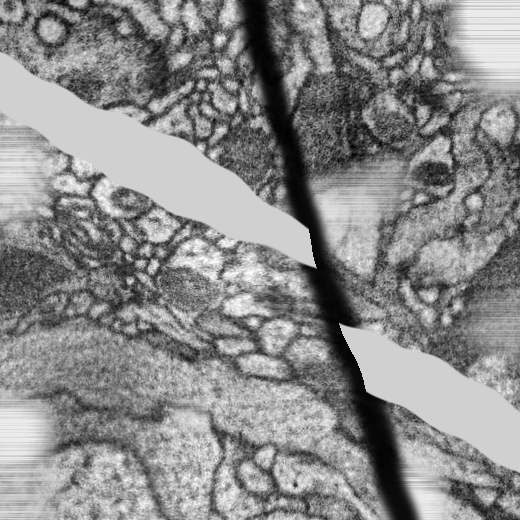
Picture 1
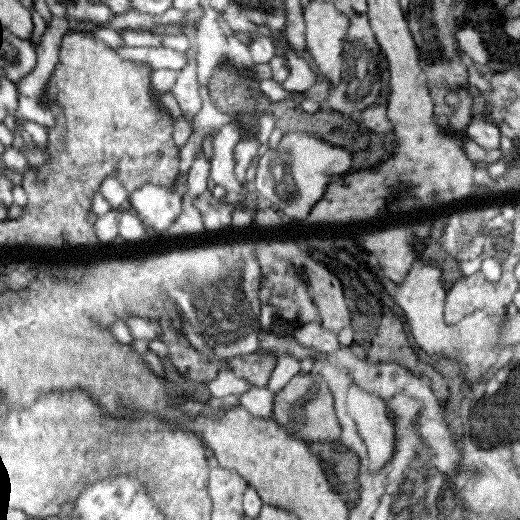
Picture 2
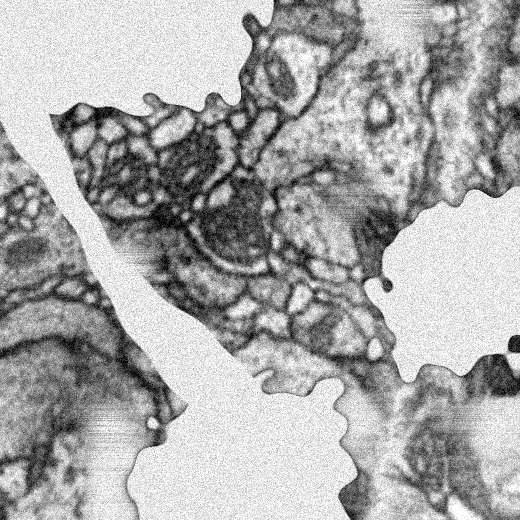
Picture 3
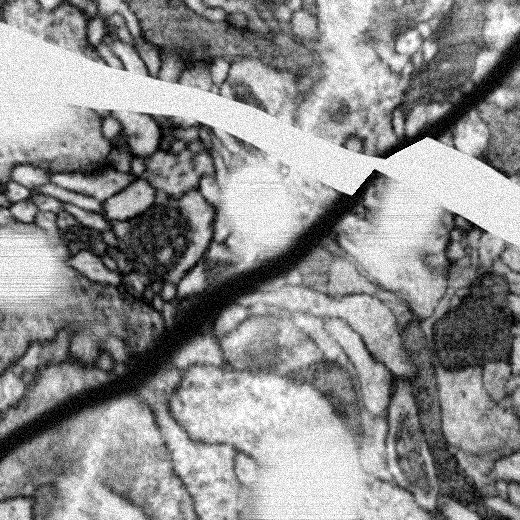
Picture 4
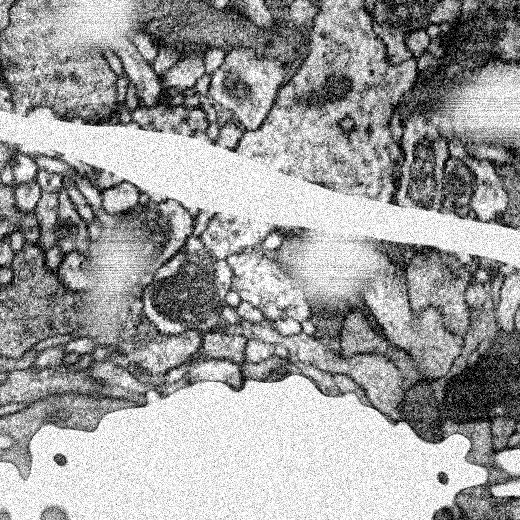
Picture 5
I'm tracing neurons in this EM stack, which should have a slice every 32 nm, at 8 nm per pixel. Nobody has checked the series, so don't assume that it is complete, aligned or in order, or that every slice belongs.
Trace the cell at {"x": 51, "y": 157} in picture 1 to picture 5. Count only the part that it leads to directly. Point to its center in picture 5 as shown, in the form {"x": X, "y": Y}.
{"x": 26, "y": 195}

